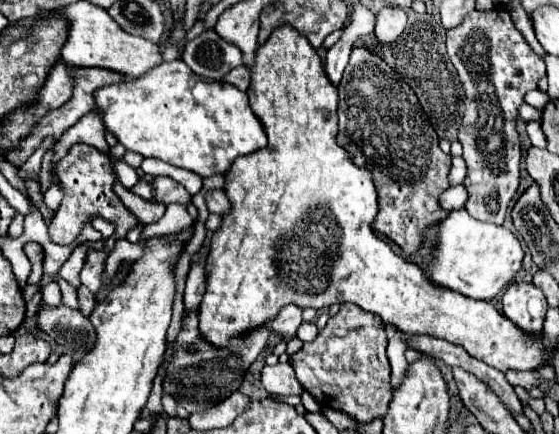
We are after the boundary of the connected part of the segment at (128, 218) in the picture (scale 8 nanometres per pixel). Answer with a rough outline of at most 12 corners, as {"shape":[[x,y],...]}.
{"shape":[[75,144],[55,164],[63,202],[49,236],[73,244],[103,218],[115,242],[139,224],[107,154]]}

